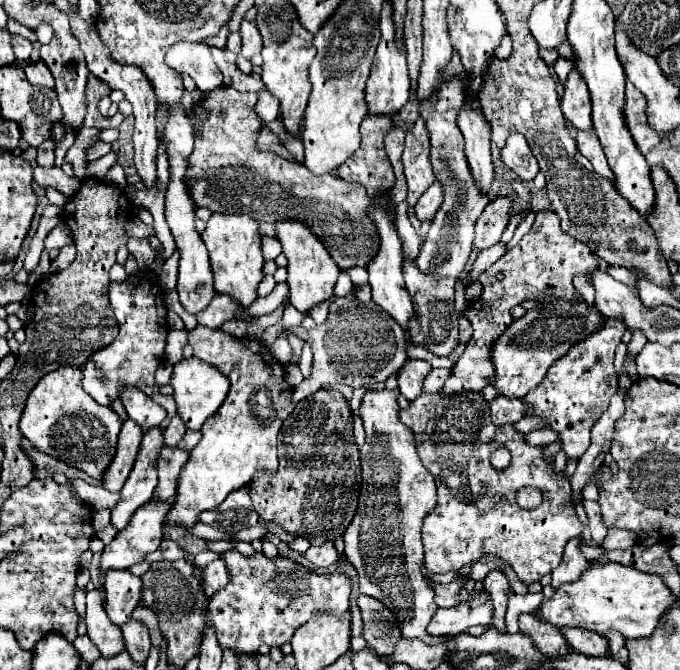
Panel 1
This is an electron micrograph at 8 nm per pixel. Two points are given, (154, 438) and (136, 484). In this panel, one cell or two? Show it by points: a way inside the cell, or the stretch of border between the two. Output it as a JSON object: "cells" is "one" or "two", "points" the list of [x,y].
{"cells":"one","points":[[145,463]]}

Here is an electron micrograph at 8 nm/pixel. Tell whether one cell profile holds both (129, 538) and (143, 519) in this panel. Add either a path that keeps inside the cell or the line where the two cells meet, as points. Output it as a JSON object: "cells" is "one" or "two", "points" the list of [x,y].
{"cells":"one","points":[[138,523]]}

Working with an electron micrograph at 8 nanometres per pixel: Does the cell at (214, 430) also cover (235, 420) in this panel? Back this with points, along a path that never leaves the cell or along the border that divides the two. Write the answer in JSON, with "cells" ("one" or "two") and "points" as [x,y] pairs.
{"cells":"one","points":[[224,422]]}

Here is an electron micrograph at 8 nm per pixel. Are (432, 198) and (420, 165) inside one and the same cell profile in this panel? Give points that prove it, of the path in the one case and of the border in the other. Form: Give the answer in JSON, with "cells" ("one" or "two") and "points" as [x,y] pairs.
{"cells":"two","points":[[414,207],[418,203],[418,200],[422,197],[422,194],[424,194],[424,192],[426,192],[426,190],[428,190],[428,188],[437,179]]}

